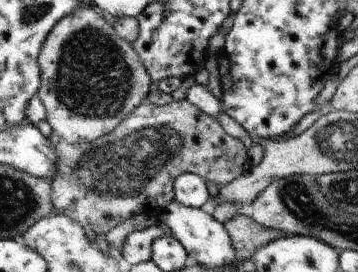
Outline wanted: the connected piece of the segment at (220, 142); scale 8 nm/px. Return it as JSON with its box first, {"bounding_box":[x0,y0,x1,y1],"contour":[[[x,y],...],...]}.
{"bounding_box":[48,98,251,237],"contour":[[[187,98],[173,100],[163,106],[149,101],[143,103],[117,129],[91,143],[70,144],[55,132],[48,138],[59,157],[55,165],[57,173],[51,180],[54,210],[78,221],[86,235],[91,237],[115,231],[121,221],[133,215],[158,216],[174,199],[174,182],[187,172],[200,174],[207,183],[227,186],[234,179],[241,178],[245,169],[251,165],[247,149],[239,141],[239,137],[233,139],[231,135],[227,135],[217,119],[195,107]]]}

